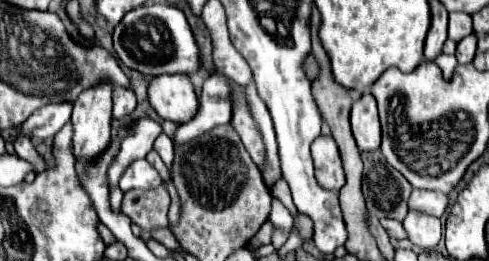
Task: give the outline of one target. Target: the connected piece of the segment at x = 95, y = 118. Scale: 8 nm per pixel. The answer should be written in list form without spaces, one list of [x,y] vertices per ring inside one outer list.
[[[108,80],[84,90],[72,112],[74,138],[72,150],[78,158],[92,160],[110,142],[110,120],[112,120],[112,84]]]

